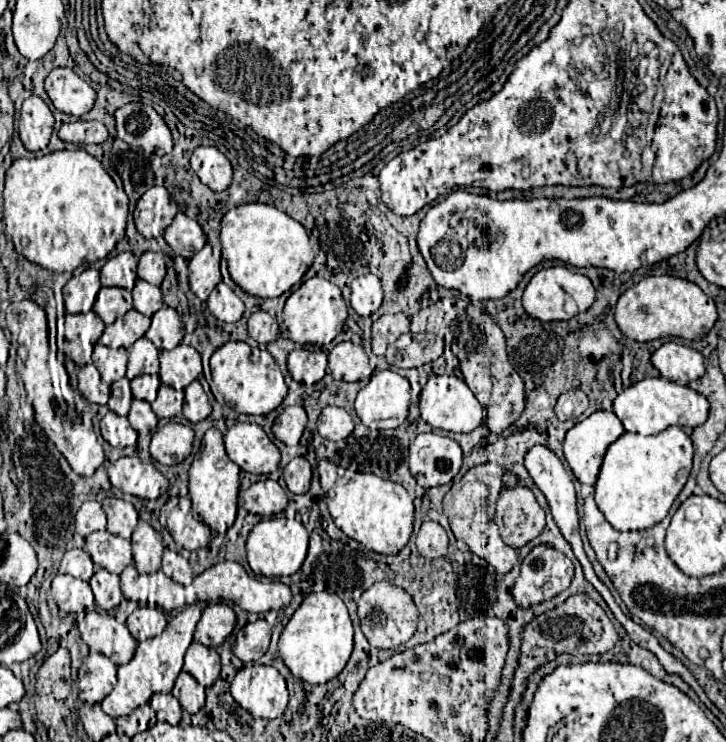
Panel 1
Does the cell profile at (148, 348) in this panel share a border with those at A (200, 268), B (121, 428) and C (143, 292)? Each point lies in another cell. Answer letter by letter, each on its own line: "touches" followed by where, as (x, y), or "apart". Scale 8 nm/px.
A: apart
B: apart
C: apart

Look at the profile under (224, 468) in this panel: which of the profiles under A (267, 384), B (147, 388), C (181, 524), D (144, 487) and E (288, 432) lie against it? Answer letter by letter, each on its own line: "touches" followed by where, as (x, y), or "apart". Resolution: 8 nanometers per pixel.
A: apart
B: apart
C: touches (197, 518)
D: apart
E: apart

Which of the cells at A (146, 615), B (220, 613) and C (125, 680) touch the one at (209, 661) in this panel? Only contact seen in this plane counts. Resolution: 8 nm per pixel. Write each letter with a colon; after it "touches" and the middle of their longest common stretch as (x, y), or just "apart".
A: apart
B: touches (203, 644)
C: touches (184, 654)

